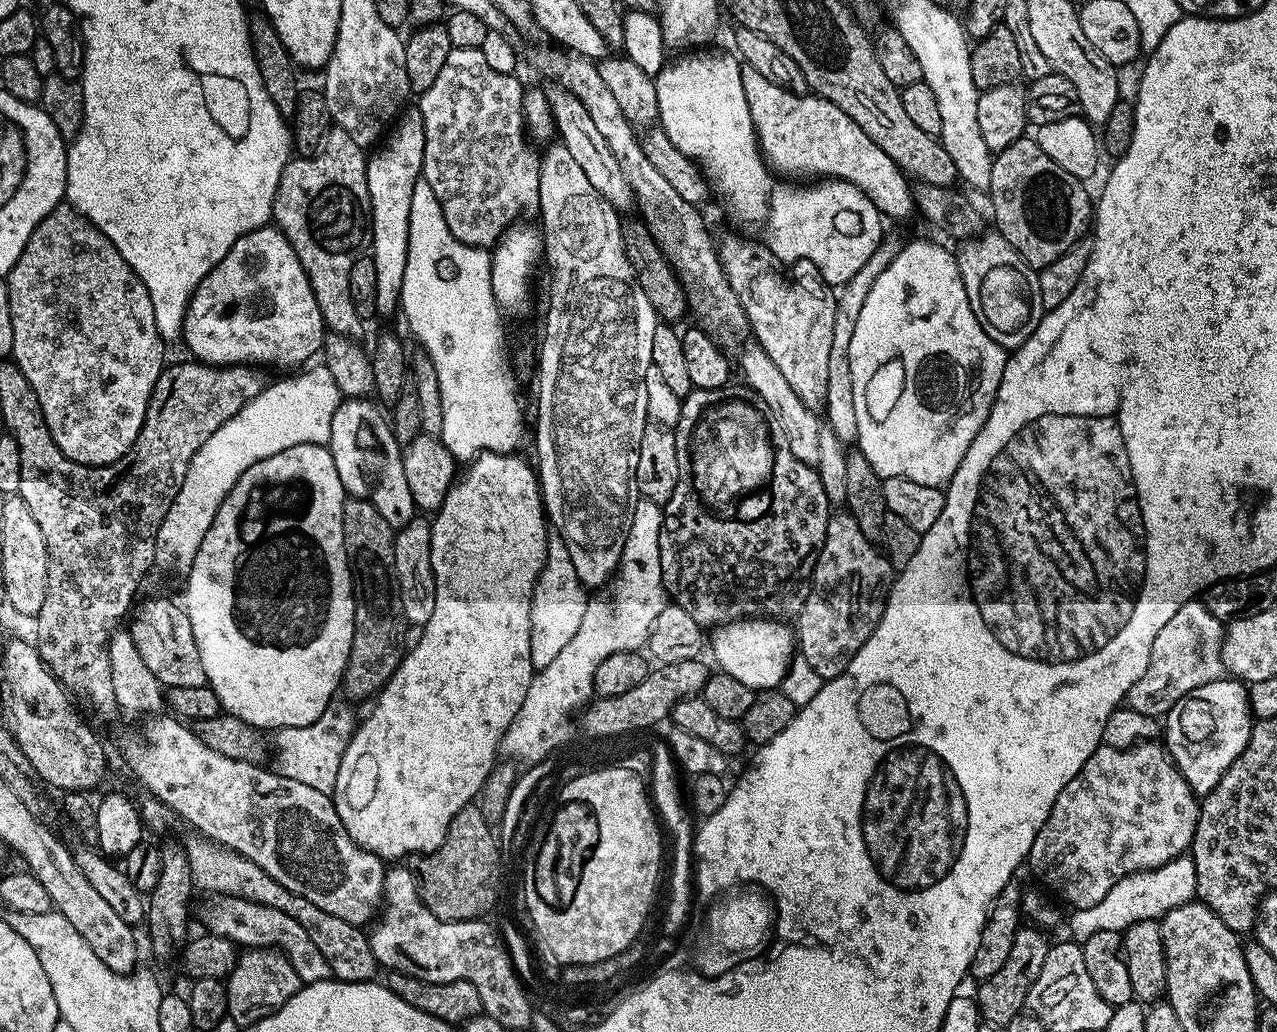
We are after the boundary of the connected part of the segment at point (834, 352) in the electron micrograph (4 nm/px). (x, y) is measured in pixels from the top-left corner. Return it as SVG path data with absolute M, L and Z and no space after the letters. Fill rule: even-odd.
M892 234L885 235L880 241L880 245L870 254L866 266L850 278L850 282L839 285L835 293L836 309L834 310L834 338L830 345L830 362L828 364L826 377L826 398L824 399L824 408L828 412L826 416L827 427L834 430L837 440L841 445L852 446L858 440L858 417L854 414L854 374L850 374L850 338L854 338L854 326L858 323L858 314L862 314L862 306L866 303L866 294L878 282L878 274L894 262L894 258L900 253L902 240Z

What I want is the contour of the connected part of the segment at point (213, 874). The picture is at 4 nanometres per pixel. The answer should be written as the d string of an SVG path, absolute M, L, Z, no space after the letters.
M199 834L188 835L192 836L182 840L182 847L190 864L193 885L199 891L201 888L204 894L237 896L250 902L274 906L274 910L282 910L282 914L294 918L294 922L298 922L298 926L302 926L302 930L306 930L306 934L314 938L314 946L318 946L322 958L326 958L329 973L335 979L362 982L375 977L378 965L363 927L346 922L342 918L334 918L334 914L326 914L326 910L318 910L314 902L306 902L306 898L286 890L286 886L274 882L274 878L270 878L266 870L262 870L246 857L239 856L231 848L223 848L221 844L215 844Z

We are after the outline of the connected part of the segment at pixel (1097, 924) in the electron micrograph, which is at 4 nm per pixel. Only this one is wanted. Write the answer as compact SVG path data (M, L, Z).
M1191 855L1175 856L1161 868L1152 868L1149 872L1135 872L1110 886L1110 894L1089 908L1075 909L1068 920L1068 928L1077 941L1087 940L1090 934L1098 930L1114 930L1123 933L1125 928L1134 926L1134 922L1143 920L1159 921L1174 906L1190 903L1196 895L1196 871Z

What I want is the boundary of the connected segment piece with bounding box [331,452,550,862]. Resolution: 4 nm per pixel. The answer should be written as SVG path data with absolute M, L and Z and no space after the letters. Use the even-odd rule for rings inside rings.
M482 452L475 460L467 465L468 468L463 469L462 479L459 482L453 483L450 491L446 494L446 498L442 502L439 512L431 517L430 523L432 526L432 533L430 534L430 566L436 575L436 593L434 594L434 614L430 614L430 622L426 622L419 629L420 641L416 645L409 647L404 653L404 657L400 660L400 665L394 670L394 674L384 683L384 687L380 689L378 695L375 697L376 709L374 714L370 714L370 718L360 720L358 727L352 736L349 745L346 746L345 753L342 754L341 765L338 766L338 776L336 788L331 793L331 798L336 804L338 810L338 818L342 818L342 826L346 826L346 830L350 834L350 838L359 846L364 848L367 852L374 853L375 856L380 857L385 862L400 862L403 856L409 858L415 857L417 854L425 852L432 852L435 848L440 846L448 833L450 822L454 818L454 814L458 814L458 810L462 810L468 804L473 803L479 797L482 786L486 782L486 778L492 772L493 768L498 763L498 757L501 755L500 743L506 734L506 730L510 730L510 722L514 722L514 718L518 714L518 709L522 707L522 701L526 699L526 690L530 690L530 682L534 675L532 666L532 659L530 658L530 610L532 609L532 595L536 589L538 578L544 569L546 562L546 554L548 553L548 537L550 535L550 525L548 517L544 515L544 499L540 496L540 482L538 479L538 472L535 467L532 468L526 461L520 457L520 454L513 454L510 452Z

